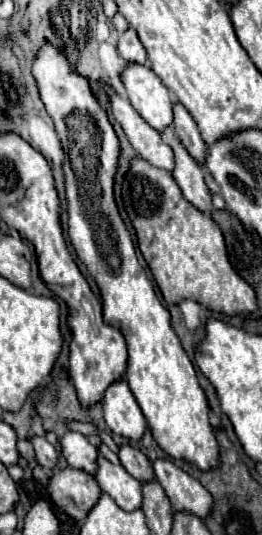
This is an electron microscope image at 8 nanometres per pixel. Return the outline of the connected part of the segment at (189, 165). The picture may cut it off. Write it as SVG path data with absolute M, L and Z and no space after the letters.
M166 128L162 132L162 140L172 146L176 156L176 168L172 172L176 184L180 186L184 198L196 206L200 212L210 214L212 212L212 194L208 186L204 184L204 168L186 152L186 148L180 144L180 140L174 136L172 128Z

